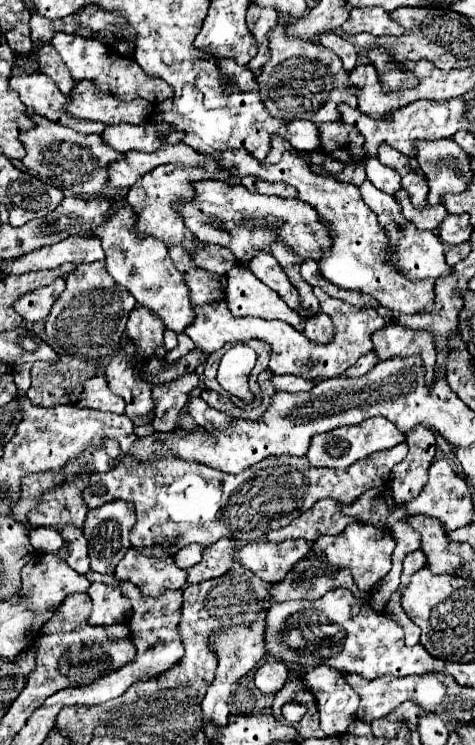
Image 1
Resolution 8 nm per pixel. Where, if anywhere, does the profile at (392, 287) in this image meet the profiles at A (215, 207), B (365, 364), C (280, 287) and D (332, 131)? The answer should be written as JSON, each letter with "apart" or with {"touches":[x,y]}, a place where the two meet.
{"A":{"touches":[322,221]},"B":"apart","C":"apart","D":{"touches":[331,157]}}

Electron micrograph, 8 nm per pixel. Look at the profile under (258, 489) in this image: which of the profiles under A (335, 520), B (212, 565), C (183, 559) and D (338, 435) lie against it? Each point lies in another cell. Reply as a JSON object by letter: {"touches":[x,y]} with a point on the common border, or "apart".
{"A":{"touches":[305,511]},"B":{"touches":[220,539]},"C":{"touches":[187,545]},"D":{"touches":[354,462]}}

